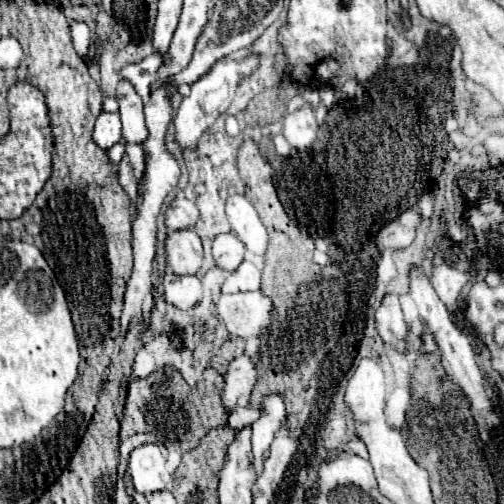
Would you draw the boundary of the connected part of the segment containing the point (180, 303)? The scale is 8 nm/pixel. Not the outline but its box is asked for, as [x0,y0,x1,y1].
[161,272,201,310]

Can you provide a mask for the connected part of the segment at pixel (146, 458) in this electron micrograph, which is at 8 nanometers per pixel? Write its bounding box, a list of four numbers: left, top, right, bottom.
[127,444,173,494]

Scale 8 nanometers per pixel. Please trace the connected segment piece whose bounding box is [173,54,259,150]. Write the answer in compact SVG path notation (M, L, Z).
M247 54L247 56L237 56L237 58L223 58L219 60L213 70L203 76L201 80L191 84L191 94L187 98L183 98L173 126L175 126L175 142L183 148L183 150L193 150L199 144L201 134L221 116L227 112L233 96L235 96L235 88L241 82L243 76L251 74L255 68L259 66L259 58L255 54Z

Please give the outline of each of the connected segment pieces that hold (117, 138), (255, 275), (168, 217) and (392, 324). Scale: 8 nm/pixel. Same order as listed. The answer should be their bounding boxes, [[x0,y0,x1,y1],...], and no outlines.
[[93,112,121,150],[223,260,261,292],[165,194,197,230],[375,294,409,352]]

